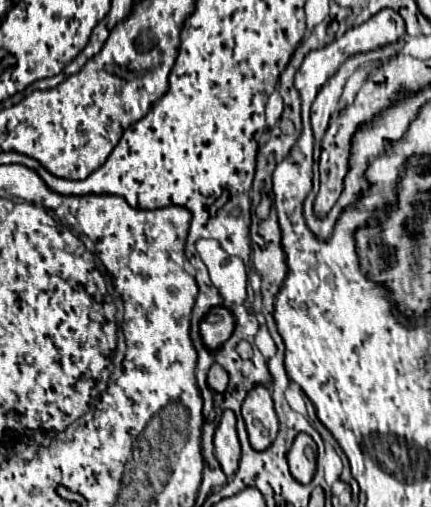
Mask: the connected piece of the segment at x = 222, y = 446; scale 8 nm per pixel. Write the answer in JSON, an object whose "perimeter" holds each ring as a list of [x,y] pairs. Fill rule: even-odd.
{"perimeter":[[[224,411],[222,419],[216,427],[214,455],[216,455],[224,475],[230,481],[232,475],[236,473],[238,459],[240,459],[240,441],[238,441],[238,435],[236,435],[236,417],[234,417],[232,411]]]}

